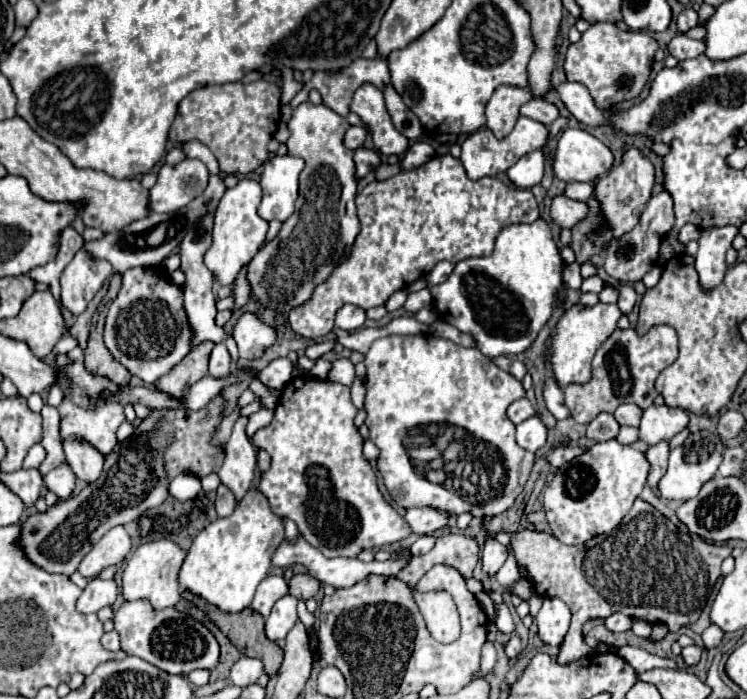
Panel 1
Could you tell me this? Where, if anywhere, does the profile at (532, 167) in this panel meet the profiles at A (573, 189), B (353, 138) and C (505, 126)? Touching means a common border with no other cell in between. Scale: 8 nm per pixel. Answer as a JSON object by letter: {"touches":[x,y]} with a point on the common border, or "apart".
{"A":"apart","B":"apart","C":"apart"}

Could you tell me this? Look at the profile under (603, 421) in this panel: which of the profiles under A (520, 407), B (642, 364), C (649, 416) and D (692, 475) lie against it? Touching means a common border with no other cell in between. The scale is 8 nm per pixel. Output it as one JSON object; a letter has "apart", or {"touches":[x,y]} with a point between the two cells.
{"A":"apart","B":{"touches":[599,414]},"C":"apart","D":"apart"}

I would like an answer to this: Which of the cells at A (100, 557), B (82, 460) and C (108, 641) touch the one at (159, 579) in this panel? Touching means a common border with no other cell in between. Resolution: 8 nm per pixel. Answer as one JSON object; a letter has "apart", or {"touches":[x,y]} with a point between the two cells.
{"A":{"touches":[127,558]},"B":"apart","C":"apart"}

